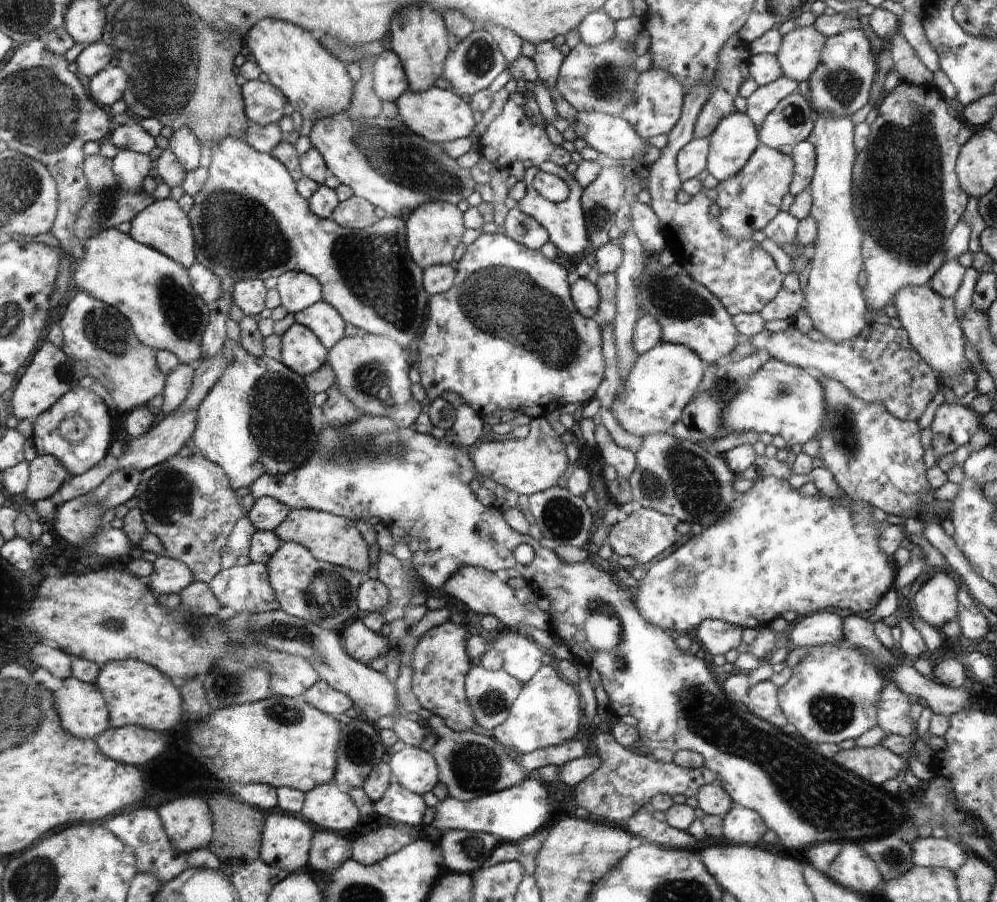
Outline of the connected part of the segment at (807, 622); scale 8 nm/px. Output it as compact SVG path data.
M817 612L815 615L806 616L804 620L795 622L790 632L782 636L781 640L790 640L797 650L828 643L840 644L844 641L842 620L839 613Z

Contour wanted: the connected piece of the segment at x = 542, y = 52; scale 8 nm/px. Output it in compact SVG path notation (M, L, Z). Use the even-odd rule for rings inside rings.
M552 40L536 44L535 47L536 53L531 59L535 62L539 82L544 83L548 90L552 90L555 88L565 56L562 55L560 47L554 46Z

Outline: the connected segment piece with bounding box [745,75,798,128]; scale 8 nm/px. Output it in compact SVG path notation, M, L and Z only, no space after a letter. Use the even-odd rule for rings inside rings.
M784 75L778 77L774 82L758 86L757 90L746 98L747 110L745 113L759 128L760 124L764 122L764 118L778 106L778 102L790 96L796 88L798 88L798 82L786 78Z

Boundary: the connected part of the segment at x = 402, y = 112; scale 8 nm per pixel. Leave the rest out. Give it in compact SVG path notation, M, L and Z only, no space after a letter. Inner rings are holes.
M434 85L428 88L428 91L409 89L404 92L403 96L400 96L400 99L395 100L395 104L398 109L397 120L403 121L408 128L412 129L412 132L434 144L470 137L474 130L474 118L472 118L470 106L448 89L440 89Z

